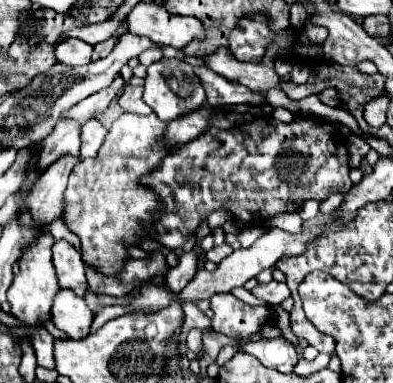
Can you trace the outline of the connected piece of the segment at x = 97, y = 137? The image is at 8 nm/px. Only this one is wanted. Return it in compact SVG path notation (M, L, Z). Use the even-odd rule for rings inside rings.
M89 120L81 132L81 158L97 156L99 148L103 146L105 134L107 134L107 130L103 128L103 124L99 120Z

